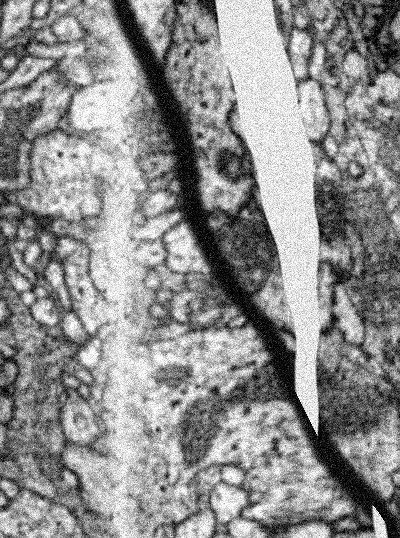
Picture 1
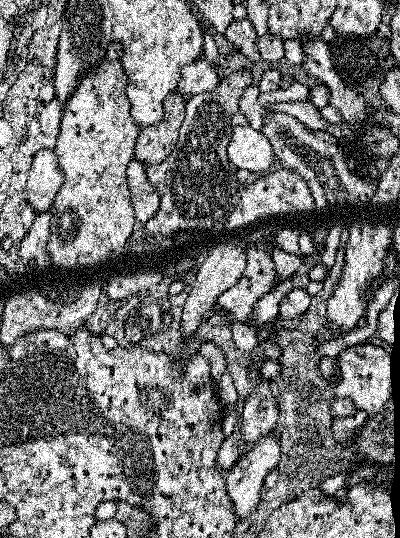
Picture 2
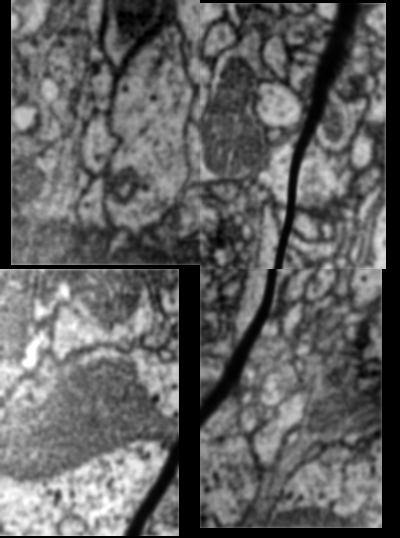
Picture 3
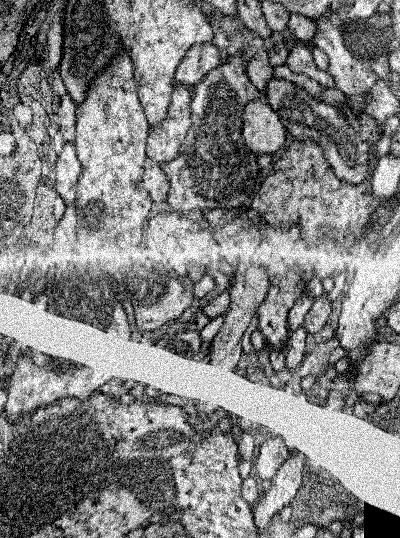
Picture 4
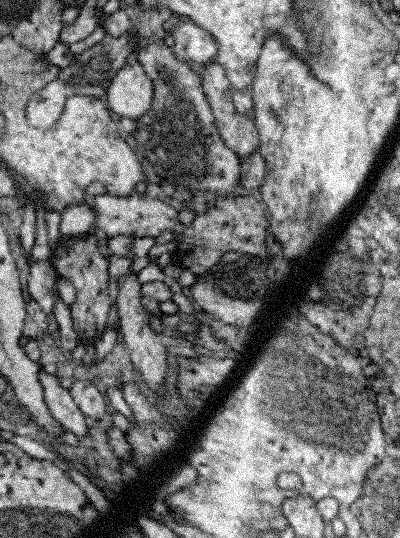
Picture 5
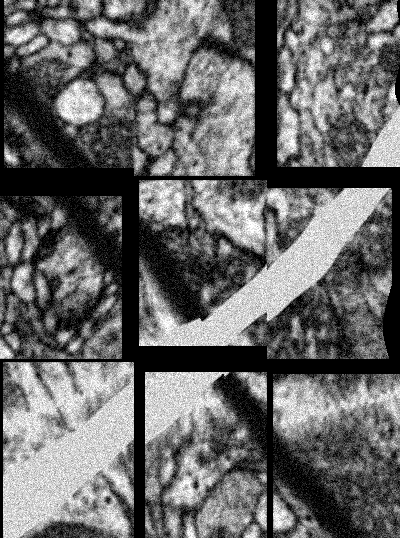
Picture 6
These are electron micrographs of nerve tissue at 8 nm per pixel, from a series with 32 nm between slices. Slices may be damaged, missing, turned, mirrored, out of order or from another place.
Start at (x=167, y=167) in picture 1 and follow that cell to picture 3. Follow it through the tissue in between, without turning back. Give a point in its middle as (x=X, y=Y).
(x=226, y=192)

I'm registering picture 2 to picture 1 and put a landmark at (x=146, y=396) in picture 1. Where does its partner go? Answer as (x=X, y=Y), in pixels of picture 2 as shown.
(x=184, y=421)

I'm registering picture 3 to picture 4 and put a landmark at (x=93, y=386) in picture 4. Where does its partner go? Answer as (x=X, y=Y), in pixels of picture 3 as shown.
(x=136, y=338)

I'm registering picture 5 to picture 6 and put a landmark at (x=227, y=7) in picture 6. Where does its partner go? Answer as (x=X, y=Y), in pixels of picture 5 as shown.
(x=298, y=21)

